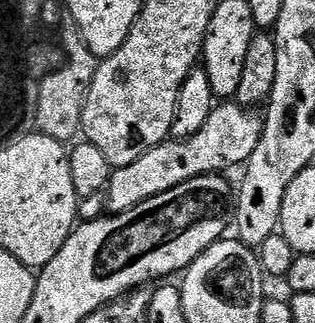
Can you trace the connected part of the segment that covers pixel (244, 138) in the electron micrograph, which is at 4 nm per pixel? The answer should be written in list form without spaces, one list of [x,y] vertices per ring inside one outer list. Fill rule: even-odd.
[[[225,101],[214,106],[206,126],[198,134],[181,141],[167,140],[140,156],[135,163],[114,170],[105,192],[106,210],[110,214],[122,213],[192,178],[209,173],[220,174],[226,172],[225,169],[242,166],[258,146],[263,125],[264,116],[258,110],[247,110],[235,101]]]

